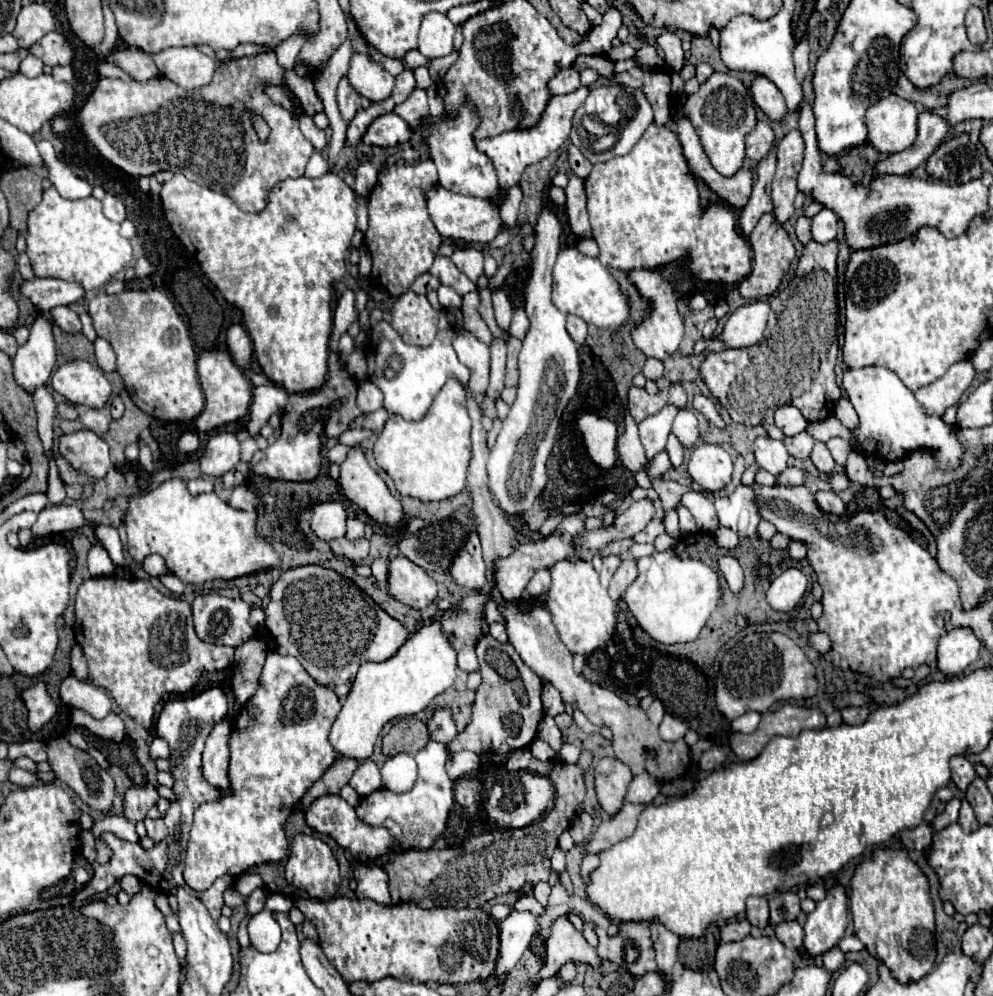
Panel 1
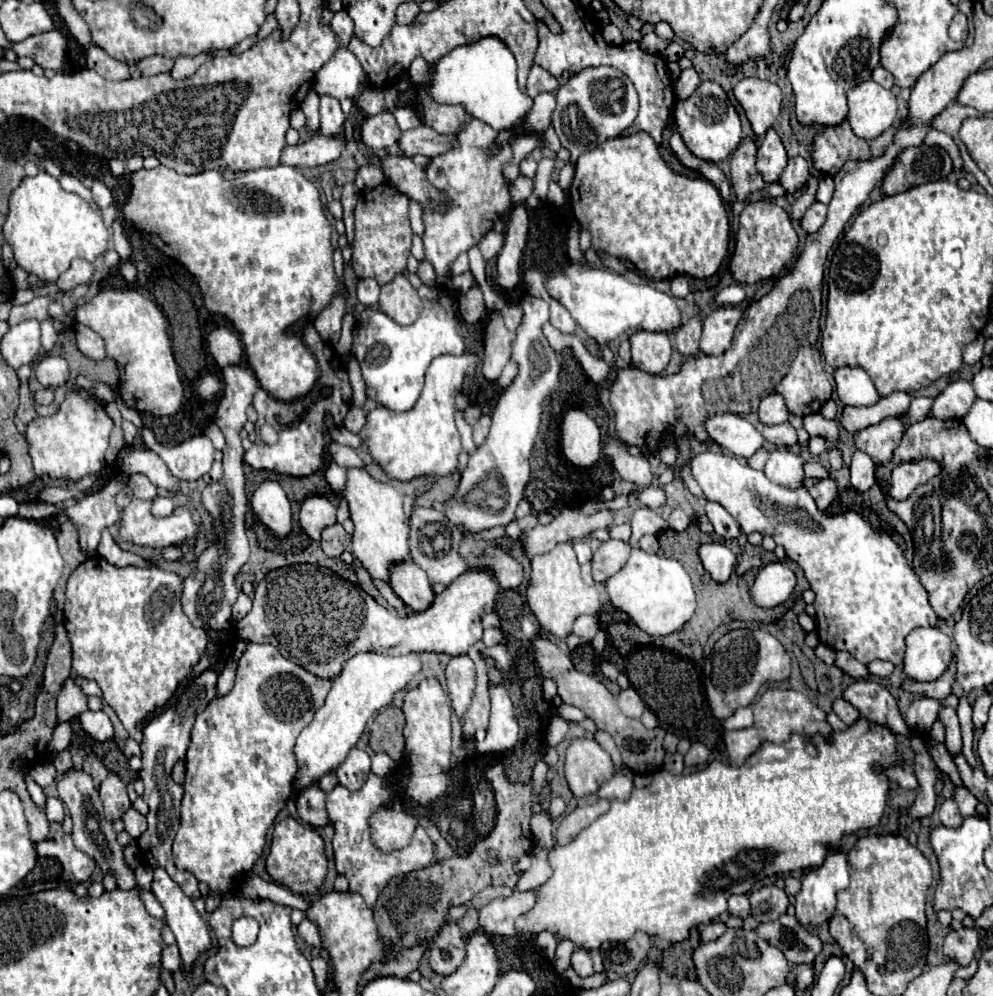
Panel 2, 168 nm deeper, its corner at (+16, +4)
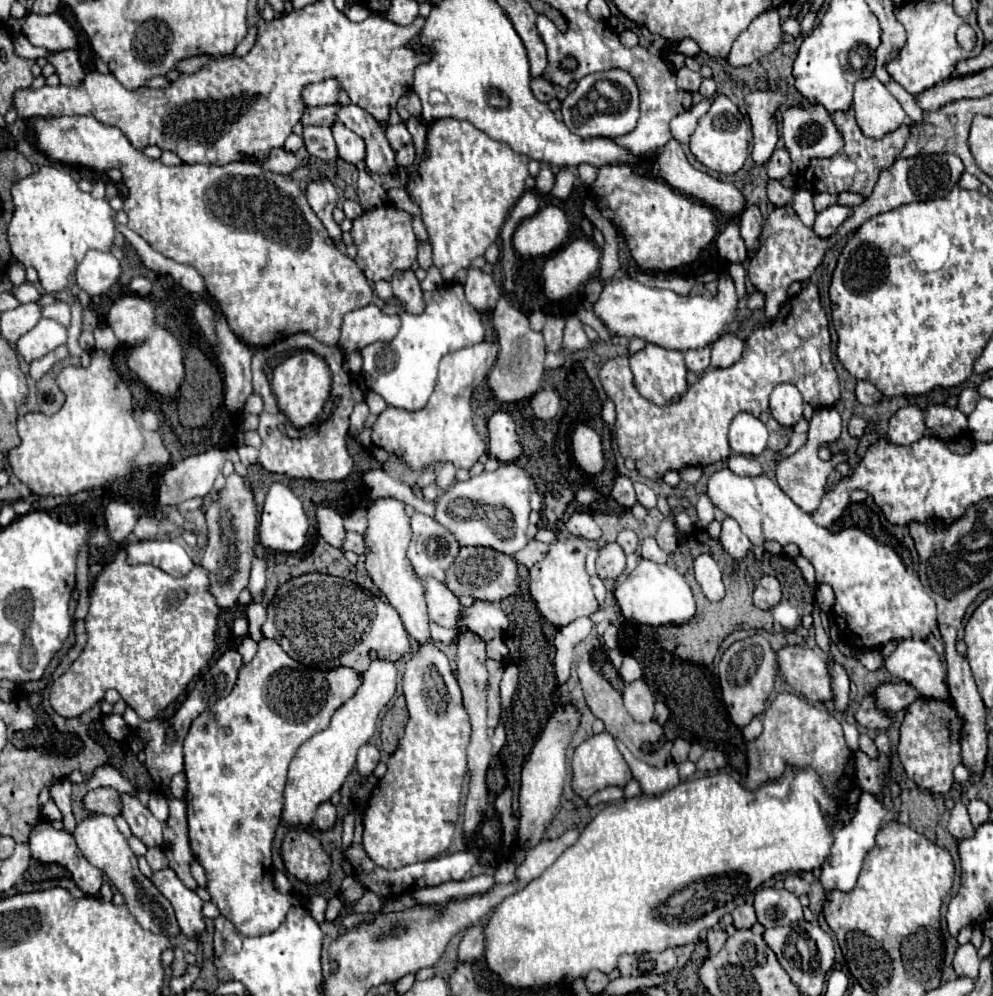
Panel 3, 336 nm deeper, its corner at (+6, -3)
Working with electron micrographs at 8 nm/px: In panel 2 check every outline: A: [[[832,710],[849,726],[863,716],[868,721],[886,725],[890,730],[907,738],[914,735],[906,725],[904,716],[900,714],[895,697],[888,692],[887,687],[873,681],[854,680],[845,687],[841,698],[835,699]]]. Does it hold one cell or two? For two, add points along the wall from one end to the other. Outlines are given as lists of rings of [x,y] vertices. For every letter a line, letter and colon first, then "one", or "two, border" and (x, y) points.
A: two, border (840, 698), (847, 700), (860, 715)

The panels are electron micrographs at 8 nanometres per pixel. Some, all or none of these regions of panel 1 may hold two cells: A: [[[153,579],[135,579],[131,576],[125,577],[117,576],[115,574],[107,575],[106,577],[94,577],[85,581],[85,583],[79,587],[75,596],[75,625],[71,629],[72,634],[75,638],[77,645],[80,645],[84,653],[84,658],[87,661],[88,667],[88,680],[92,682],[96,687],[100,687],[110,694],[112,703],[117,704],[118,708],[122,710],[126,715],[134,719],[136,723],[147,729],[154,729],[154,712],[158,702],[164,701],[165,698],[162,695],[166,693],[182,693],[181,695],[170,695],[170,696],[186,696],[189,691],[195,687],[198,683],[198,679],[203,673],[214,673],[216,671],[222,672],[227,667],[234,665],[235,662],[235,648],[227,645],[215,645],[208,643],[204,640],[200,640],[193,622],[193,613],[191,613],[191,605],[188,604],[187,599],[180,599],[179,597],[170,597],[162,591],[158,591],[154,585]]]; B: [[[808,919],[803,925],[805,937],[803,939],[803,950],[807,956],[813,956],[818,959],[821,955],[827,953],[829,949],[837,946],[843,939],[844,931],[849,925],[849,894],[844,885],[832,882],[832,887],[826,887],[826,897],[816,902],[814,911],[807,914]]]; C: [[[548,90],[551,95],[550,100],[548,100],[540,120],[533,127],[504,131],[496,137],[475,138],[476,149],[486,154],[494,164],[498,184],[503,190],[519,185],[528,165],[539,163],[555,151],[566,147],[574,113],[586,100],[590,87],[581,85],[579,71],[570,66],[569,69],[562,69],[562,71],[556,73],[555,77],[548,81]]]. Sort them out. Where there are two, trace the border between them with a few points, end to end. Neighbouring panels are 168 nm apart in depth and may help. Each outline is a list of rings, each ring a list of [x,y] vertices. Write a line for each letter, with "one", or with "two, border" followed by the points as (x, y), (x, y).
A: one
B: one
C: two, border (581, 86), (571, 92), (551, 96)

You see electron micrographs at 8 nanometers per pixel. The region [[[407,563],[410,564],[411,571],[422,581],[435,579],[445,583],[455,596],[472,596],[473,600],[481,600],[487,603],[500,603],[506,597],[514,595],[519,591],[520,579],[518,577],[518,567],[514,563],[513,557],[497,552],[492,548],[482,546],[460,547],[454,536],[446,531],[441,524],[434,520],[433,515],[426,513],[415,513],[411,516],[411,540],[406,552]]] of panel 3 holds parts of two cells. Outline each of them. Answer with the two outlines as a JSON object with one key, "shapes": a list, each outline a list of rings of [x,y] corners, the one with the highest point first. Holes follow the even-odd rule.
{"shapes":[[[[415,511],[411,516],[411,540],[406,558],[420,580],[435,579],[445,583],[446,569],[454,562],[460,548],[454,536],[438,524],[433,515]]],[[[482,546],[461,547],[458,555],[454,558],[454,562],[446,569],[445,574],[445,586],[455,596],[472,596],[474,601],[481,600],[487,603],[500,603],[506,597],[514,595],[519,591],[521,581],[513,557]]]]}

